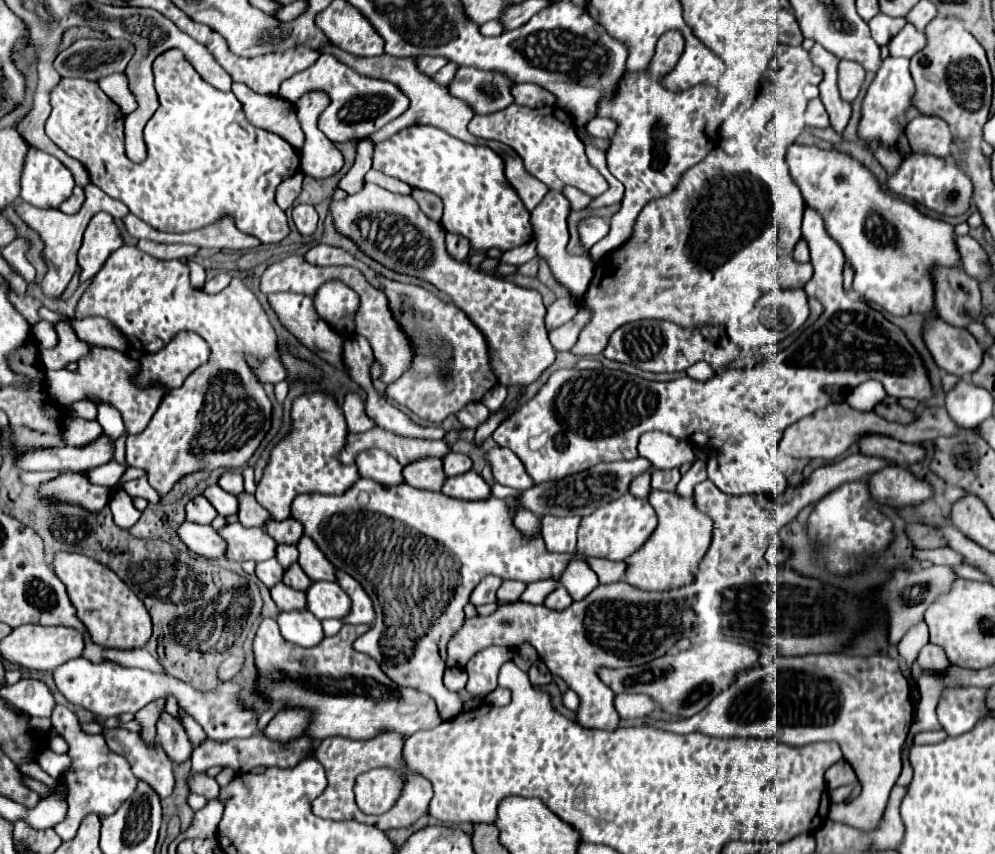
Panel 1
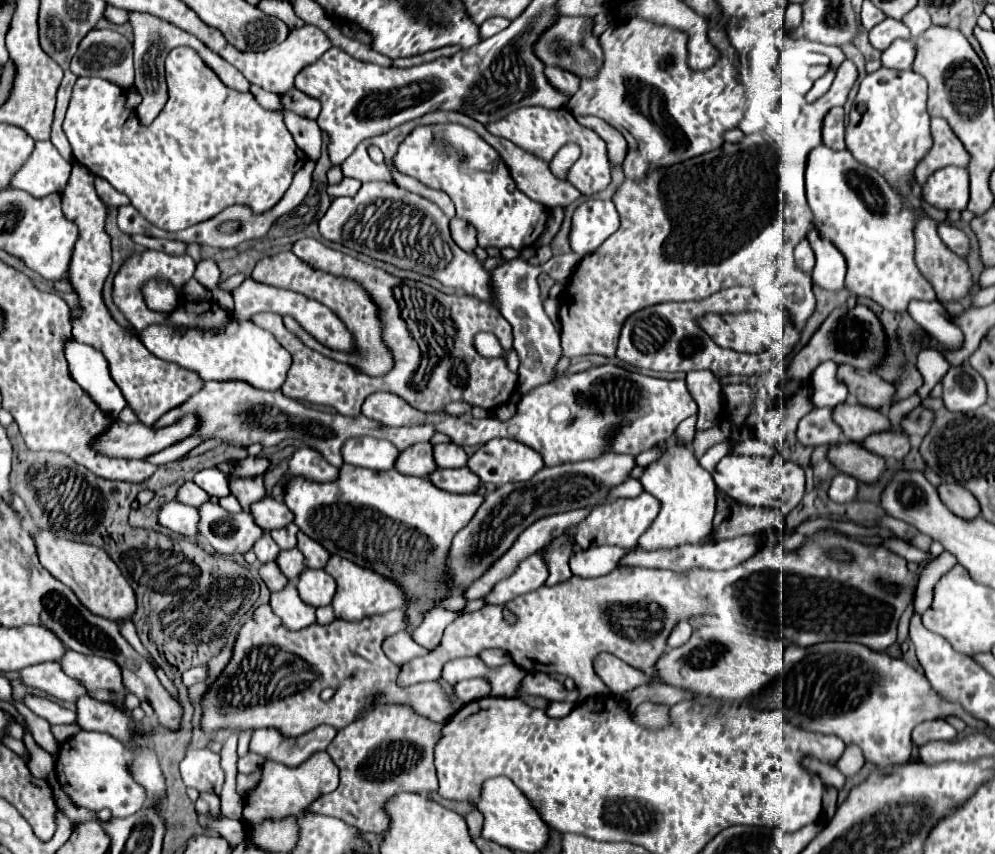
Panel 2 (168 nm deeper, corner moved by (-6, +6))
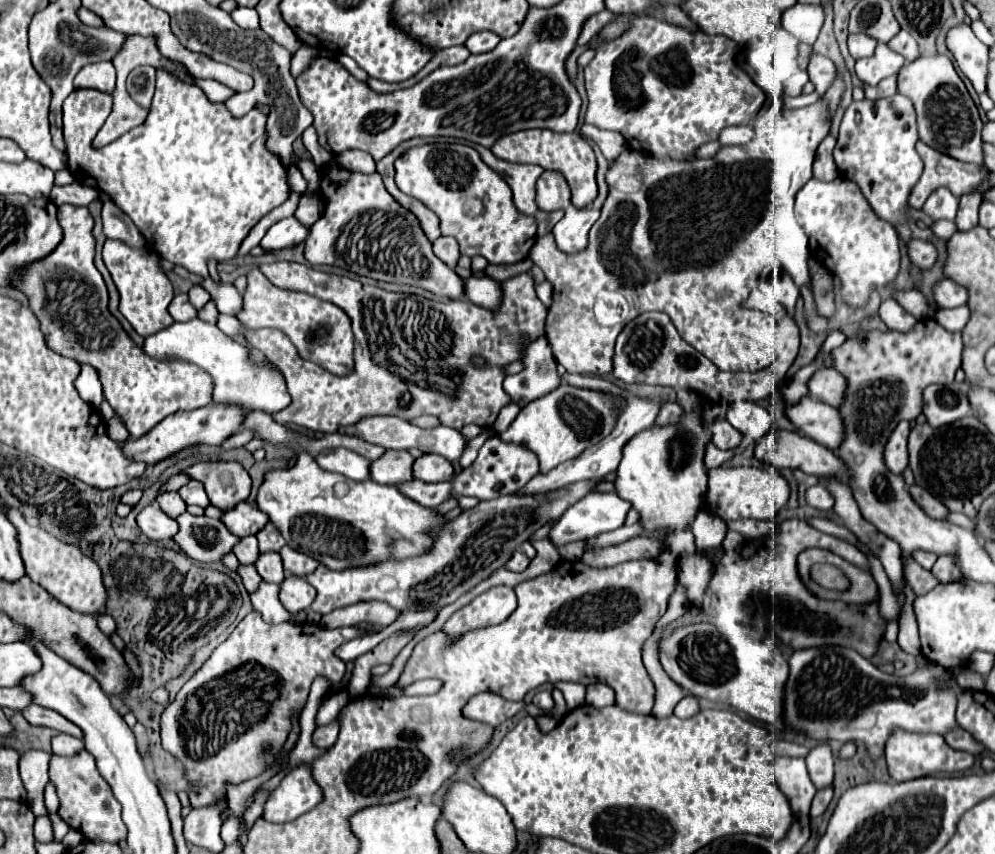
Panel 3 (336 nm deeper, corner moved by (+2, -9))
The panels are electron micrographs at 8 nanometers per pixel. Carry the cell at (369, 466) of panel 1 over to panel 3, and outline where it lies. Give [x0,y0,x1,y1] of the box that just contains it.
[315,449,371,481]

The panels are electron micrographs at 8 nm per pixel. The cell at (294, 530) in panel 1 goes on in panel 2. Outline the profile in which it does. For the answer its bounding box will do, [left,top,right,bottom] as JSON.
[251,496,293,530]

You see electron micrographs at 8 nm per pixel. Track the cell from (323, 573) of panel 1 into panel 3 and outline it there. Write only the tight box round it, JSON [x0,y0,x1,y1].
[279,547,319,577]

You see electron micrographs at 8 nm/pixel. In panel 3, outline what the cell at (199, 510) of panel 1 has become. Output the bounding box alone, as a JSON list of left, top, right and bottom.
[157,491,185,519]

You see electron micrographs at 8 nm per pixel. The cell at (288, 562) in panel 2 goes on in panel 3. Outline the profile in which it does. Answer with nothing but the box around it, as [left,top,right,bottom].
[255,553,285,583]

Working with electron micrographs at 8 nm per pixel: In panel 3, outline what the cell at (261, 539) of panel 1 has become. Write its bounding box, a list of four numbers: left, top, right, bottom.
[173,513,239,563]

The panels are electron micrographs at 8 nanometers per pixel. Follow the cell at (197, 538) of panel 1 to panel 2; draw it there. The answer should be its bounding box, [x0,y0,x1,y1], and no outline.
[159,500,199,538]

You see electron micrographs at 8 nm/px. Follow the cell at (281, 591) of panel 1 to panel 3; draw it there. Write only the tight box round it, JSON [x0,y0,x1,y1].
[237,565,261,593]

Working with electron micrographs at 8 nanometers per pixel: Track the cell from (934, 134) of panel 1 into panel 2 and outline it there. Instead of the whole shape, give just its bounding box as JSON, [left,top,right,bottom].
[915,118,969,184]

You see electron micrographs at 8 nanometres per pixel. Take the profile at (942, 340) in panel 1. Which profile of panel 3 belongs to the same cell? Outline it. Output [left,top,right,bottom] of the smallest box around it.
[879,297,917,331]

